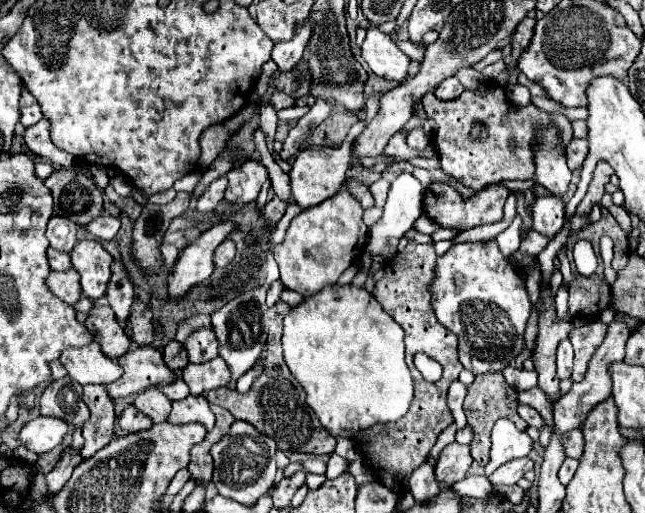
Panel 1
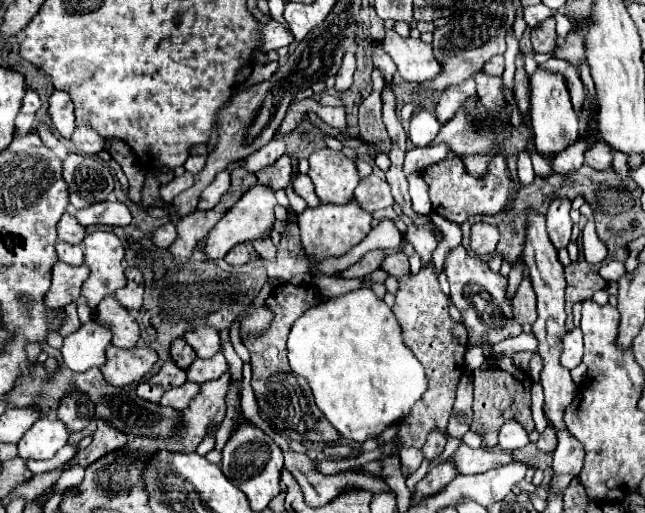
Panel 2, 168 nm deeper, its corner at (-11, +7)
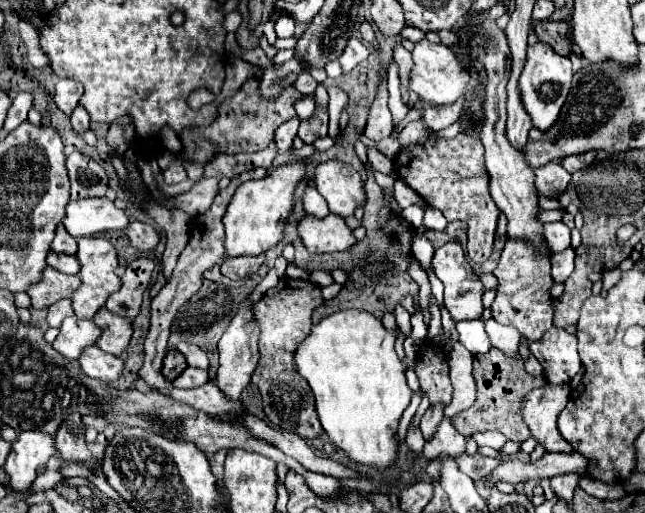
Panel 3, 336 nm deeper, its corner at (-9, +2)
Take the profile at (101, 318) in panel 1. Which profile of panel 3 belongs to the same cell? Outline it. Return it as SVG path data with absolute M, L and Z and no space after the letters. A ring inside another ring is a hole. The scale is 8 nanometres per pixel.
M104 307L94 315L92 321L102 329L102 337L98 337L96 345L98 345L102 351L106 351L106 353L122 355L124 349L126 349L128 343L130 343L132 325L130 325L126 319L110 313L110 311L104 309Z

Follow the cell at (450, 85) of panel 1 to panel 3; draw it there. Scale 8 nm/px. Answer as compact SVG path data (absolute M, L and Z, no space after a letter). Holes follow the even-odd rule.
M464 97L458 99L454 105L448 105L448 107L426 107L424 109L424 121L426 121L426 125L434 133L446 129L454 121L458 121L458 117L462 115L462 103L464 103Z

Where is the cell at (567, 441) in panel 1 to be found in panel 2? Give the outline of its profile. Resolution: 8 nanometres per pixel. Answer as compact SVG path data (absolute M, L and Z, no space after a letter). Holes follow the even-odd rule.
M568 430L558 432L556 436L558 436L558 446L554 450L554 464L552 464L554 472L556 474L572 472L574 476L578 476L584 462L584 446Z

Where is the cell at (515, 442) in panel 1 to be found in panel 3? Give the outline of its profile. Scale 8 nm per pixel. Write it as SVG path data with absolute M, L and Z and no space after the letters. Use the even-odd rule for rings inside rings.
M484 431L484 433L474 433L472 439L478 443L478 447L492 447L496 451L500 451L500 447L508 441L502 433L498 431Z

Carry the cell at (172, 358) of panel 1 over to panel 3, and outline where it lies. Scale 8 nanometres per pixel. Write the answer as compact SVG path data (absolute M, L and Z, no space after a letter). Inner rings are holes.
M176 349L174 351L168 351L166 359L164 359L164 365L162 365L162 375L168 379L168 381L174 381L184 369L186 369L186 359L182 357L182 353L178 353Z

